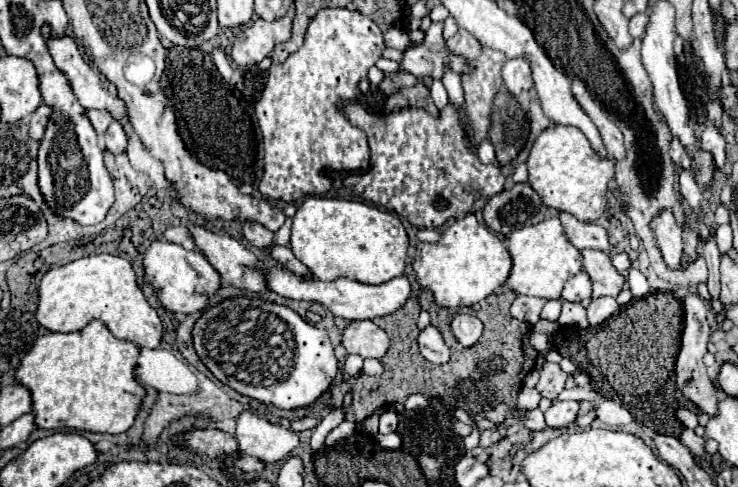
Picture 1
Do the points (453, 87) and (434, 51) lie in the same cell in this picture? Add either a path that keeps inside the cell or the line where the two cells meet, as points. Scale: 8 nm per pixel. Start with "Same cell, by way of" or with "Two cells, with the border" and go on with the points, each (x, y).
Two cells, with the border (441, 79), (441, 76), (443, 75), (446, 65), (450, 65), (454, 71), (460, 72), (461, 74)

